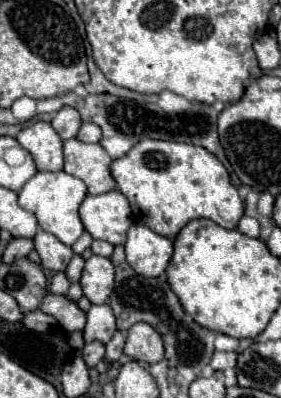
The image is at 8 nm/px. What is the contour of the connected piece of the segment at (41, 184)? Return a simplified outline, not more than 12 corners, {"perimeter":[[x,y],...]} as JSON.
{"perimeter":[[38,171],[18,193],[20,207],[62,243],[84,233],[82,179]]}

